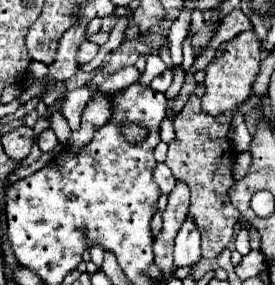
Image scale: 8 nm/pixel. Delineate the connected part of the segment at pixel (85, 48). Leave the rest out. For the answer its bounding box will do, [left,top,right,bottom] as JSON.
[77,41,99,65]

